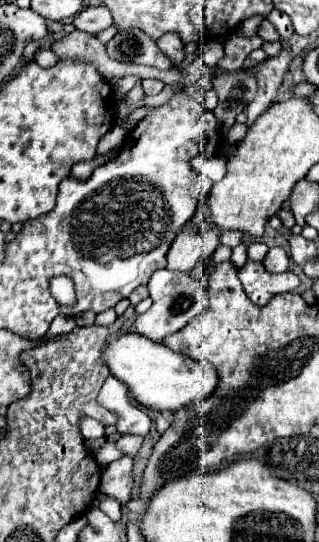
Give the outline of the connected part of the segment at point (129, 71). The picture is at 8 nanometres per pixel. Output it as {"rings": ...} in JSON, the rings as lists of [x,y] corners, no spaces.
{"rings":[[[73,31],[69,33],[67,37],[51,43],[51,49],[57,53],[59,59],[65,59],[65,57],[77,57],[81,61],[91,61],[95,63],[97,71],[103,75],[105,81],[109,81],[111,77],[125,77],[125,75],[139,75],[141,79],[147,79],[147,77],[155,77],[167,85],[171,83],[179,83],[179,71],[177,67],[175,69],[169,69],[169,71],[159,71],[159,69],[153,69],[153,67],[143,67],[143,65],[127,65],[127,63],[115,63],[113,59],[109,59],[107,51],[105,51],[105,45],[93,37],[93,35],[87,35],[87,33],[81,33],[81,31]]]}

